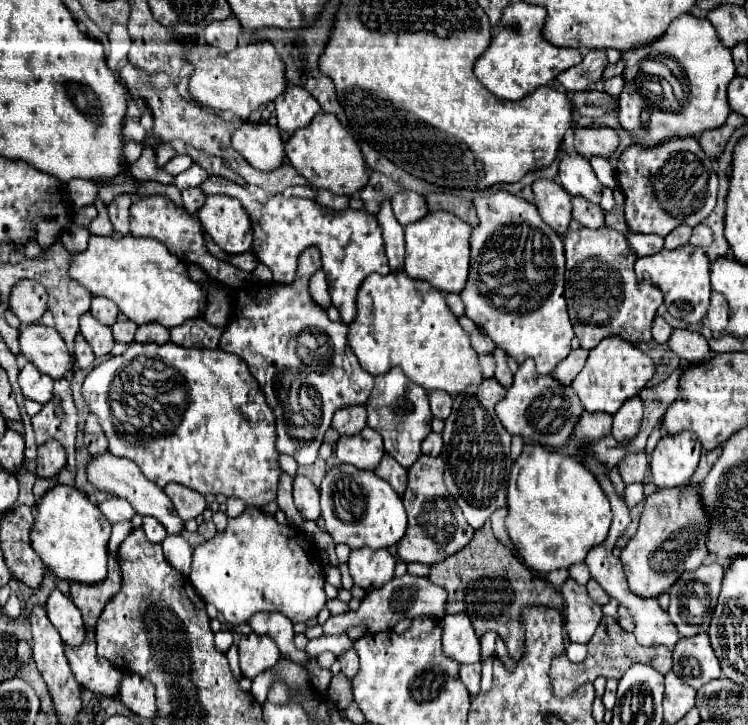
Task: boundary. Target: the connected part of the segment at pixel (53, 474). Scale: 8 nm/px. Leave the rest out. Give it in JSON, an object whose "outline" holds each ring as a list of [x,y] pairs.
{"outline":[[[49,440],[45,446],[39,448],[37,456],[37,478],[57,478],[59,472],[65,468],[65,450],[57,440]]]}

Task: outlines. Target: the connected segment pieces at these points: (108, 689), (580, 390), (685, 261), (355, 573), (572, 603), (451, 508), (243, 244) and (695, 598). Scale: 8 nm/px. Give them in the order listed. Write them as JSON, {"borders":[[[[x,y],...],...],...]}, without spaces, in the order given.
{"borders":[[[[89,630],[85,634],[85,640],[79,648],[65,648],[67,660],[71,664],[71,670],[77,678],[77,682],[101,696],[117,696],[119,686],[121,686],[121,676],[123,672],[115,668],[109,660],[97,656],[95,652],[95,632]]],[[[609,336],[589,352],[585,366],[573,380],[571,388],[577,392],[587,412],[615,414],[623,406],[623,402],[637,398],[653,376],[655,376],[655,362],[651,360],[649,354],[645,354],[631,342],[621,340],[619,336]]],[[[691,244],[681,246],[677,250],[661,250],[653,256],[643,256],[635,264],[635,272],[639,280],[651,280],[661,288],[667,312],[683,322],[699,324],[709,308],[711,296],[711,282],[709,282],[709,258],[705,250],[695,248]]],[[[359,548],[351,550],[347,564],[353,582],[365,592],[373,592],[393,578],[395,558],[389,554],[389,550]]],[[[569,578],[561,586],[561,594],[565,600],[565,610],[563,610],[563,622],[569,634],[571,642],[587,644],[595,632],[595,628],[601,622],[601,606],[595,604],[587,590],[579,586],[573,578]]],[[[421,456],[409,468],[409,484],[403,494],[409,526],[405,536],[397,544],[397,552],[403,562],[437,564],[445,560],[445,556],[463,550],[473,538],[475,530],[469,528],[465,516],[457,508],[457,502],[453,500],[453,496],[449,496],[449,490],[443,484],[443,470],[445,470],[445,462],[431,456]]],[[[225,194],[207,196],[197,216],[223,252],[235,256],[251,248],[251,220],[239,200]]],[[[721,562],[705,564],[693,572],[683,572],[681,578],[673,584],[673,588],[669,590],[669,594],[671,594],[669,616],[681,636],[695,636],[695,634],[707,632],[711,616],[713,616],[713,608],[717,606],[717,596],[721,592],[723,574],[725,574],[725,564],[721,564]]]]}

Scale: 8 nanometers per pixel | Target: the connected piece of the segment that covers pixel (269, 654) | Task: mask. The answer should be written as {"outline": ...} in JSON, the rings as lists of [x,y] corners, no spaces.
{"outline":[[[255,632],[247,634],[239,642],[239,658],[241,672],[247,678],[255,678],[257,674],[273,668],[279,660],[279,648],[269,636],[259,636]]]}

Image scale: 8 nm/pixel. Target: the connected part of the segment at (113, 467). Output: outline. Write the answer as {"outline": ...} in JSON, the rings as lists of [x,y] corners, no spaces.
{"outline":[[[109,452],[103,454],[103,456],[97,456],[89,462],[87,466],[87,474],[89,474],[89,480],[93,486],[97,486],[99,490],[105,490],[107,494],[113,494],[113,496],[121,496],[125,498],[135,512],[139,512],[141,516],[153,516],[157,518],[163,528],[167,530],[167,534],[181,534],[181,530],[185,528],[185,522],[177,516],[171,500],[167,498],[167,494],[163,492],[163,488],[159,488],[157,484],[153,484],[151,480],[147,480],[141,470],[137,468],[137,464],[133,464],[131,460],[127,458],[117,458],[117,456],[111,456]]]}

